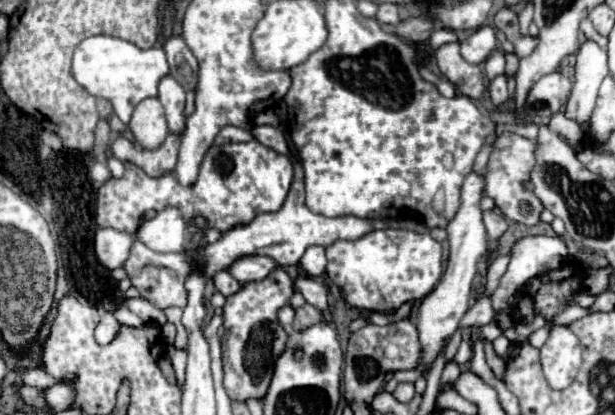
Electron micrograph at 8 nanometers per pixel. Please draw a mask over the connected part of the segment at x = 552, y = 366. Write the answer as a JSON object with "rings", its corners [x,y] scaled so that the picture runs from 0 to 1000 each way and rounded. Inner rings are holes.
{"rings":[[[915,783],[899,788],[889,827],[880,836],[880,880],[899,937],[919,937],[945,884],[941,817]]]}

